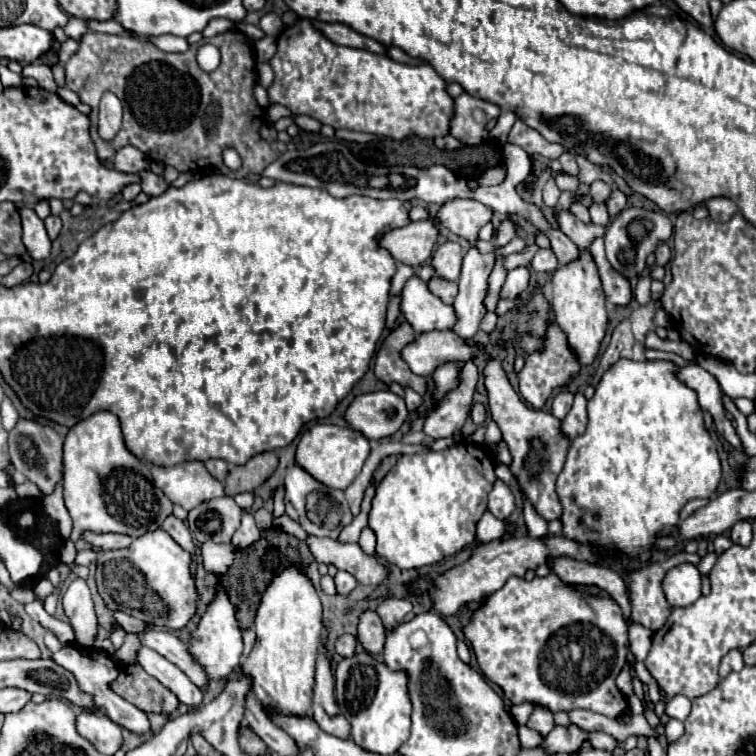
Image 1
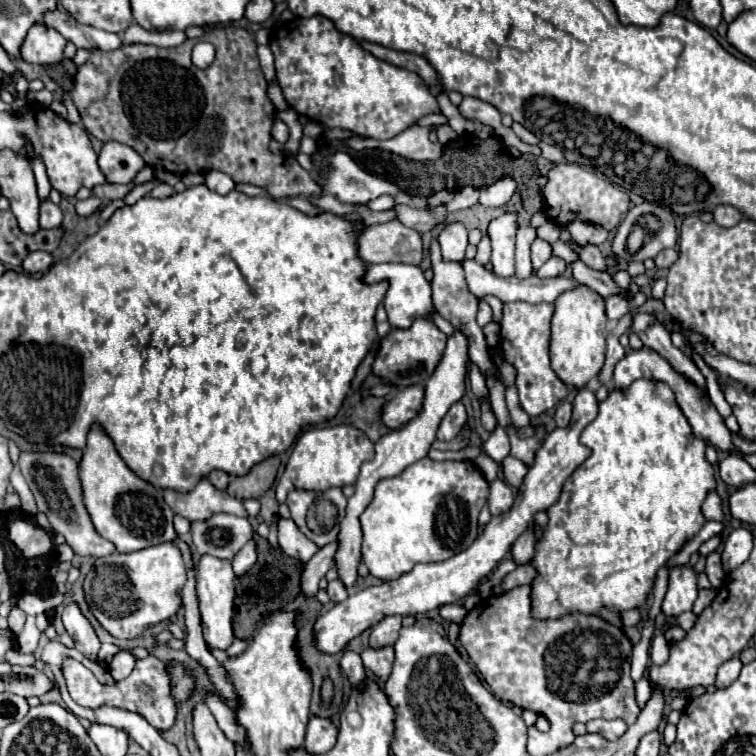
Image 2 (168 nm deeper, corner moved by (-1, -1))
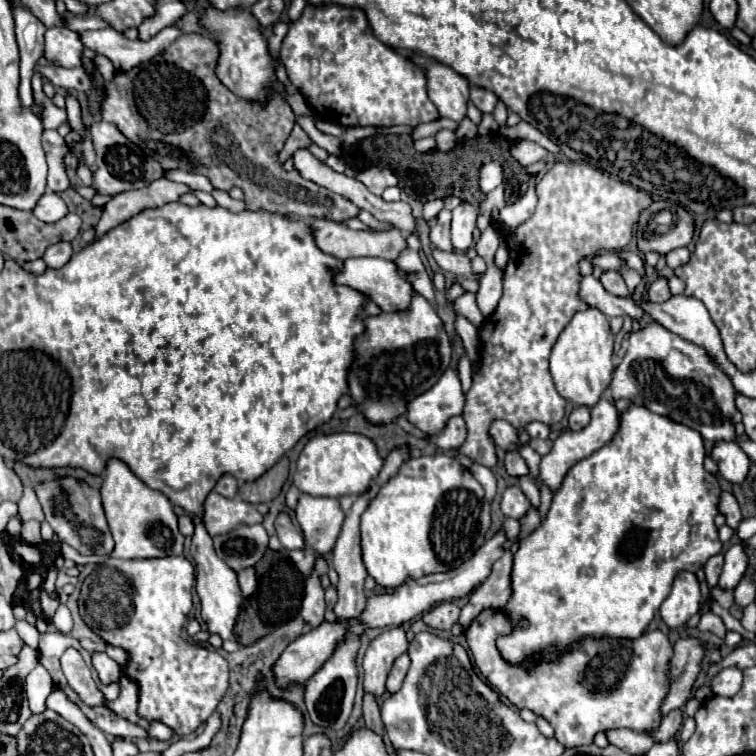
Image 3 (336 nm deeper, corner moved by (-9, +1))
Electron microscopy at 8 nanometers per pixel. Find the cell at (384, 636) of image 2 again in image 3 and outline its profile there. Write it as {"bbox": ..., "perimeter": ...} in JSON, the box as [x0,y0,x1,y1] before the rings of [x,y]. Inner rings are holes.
{"bbox":[364,627,408,699],"perimeter":[[[402,627],[388,629],[370,643],[364,655],[364,693],[370,693],[374,699],[380,699],[386,693],[386,677],[392,663],[406,653],[406,649],[408,641]]]}

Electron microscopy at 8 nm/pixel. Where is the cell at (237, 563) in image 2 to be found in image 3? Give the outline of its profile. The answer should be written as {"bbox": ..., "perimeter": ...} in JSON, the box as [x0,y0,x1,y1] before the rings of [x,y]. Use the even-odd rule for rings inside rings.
{"bbox":[238,569,256,597],"perimeter":[[[244,569],[244,573],[238,575],[238,583],[240,583],[240,591],[242,591],[242,597],[250,597],[256,589],[256,575],[254,575],[254,569]]]}

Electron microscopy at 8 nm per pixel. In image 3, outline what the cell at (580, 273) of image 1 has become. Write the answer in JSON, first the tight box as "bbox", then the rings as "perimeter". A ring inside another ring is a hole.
{"bbox":[550,309,614,407],"perimeter":[[[600,309],[580,311],[572,317],[566,329],[560,333],[552,355],[550,355],[550,373],[556,385],[556,391],[574,405],[592,407],[600,401],[608,389],[614,372],[612,360],[614,335],[608,325],[608,317]]]}

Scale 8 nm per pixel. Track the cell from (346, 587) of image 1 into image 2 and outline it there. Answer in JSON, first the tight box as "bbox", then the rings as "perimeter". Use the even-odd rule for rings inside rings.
{"bbox":[326,579,348,603],"perimeter":[[[336,579],[336,581],[330,581],[326,591],[328,591],[330,599],[332,599],[332,601],[336,601],[336,603],[340,603],[340,601],[344,601],[344,599],[348,597],[348,589],[346,589],[346,585],[344,585],[340,579]]]}

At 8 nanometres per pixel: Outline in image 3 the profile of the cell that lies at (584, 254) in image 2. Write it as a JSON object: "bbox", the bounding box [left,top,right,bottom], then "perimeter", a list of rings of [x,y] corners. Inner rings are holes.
{"bbox":[600,271,630,297],"perimeter":[[[606,271],[600,277],[600,283],[604,285],[604,289],[616,297],[630,297],[630,291],[626,289],[626,283],[622,279],[622,275],[618,271]]]}

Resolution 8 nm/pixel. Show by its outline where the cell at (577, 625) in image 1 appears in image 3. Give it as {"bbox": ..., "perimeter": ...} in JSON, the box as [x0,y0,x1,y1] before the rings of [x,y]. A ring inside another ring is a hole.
{"bbox":[466,609,672,747],"perimeter":[[[484,609],[466,629],[466,641],[474,655],[474,665],[480,673],[488,679],[490,687],[502,693],[514,707],[530,709],[536,715],[544,717],[556,731],[556,739],[564,747],[580,747],[592,745],[596,733],[606,733],[610,729],[628,727],[636,733],[654,735],[660,727],[662,713],[660,705],[670,691],[670,659],[672,659],[672,645],[668,635],[662,631],[648,631],[640,639],[584,639],[576,643],[568,653],[560,653],[554,663],[540,661],[536,667],[524,671],[508,665],[496,649],[496,637],[500,633],[510,633],[512,623],[508,615],[500,609]]]}

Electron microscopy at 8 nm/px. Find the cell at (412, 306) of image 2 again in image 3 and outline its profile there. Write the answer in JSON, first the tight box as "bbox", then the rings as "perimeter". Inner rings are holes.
{"bbox":[332,257,412,311],"perimeter":[[[352,257],[344,261],[344,267],[332,277],[336,285],[348,285],[356,291],[360,291],[364,297],[374,301],[382,311],[400,311],[408,309],[408,301],[412,297],[412,285],[396,271],[396,265],[392,261],[374,259],[374,257]]]}

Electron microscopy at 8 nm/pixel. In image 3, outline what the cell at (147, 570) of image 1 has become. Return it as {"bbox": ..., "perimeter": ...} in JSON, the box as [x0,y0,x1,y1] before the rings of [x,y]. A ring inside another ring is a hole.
{"bbox":[78,557,228,735],"perimeter":[[[108,557],[100,563],[82,583],[78,609],[86,625],[98,633],[108,645],[120,647],[128,653],[124,673],[138,685],[138,713],[146,721],[160,721],[168,725],[176,735],[190,735],[202,725],[214,711],[228,689],[228,663],[210,649],[190,645],[182,639],[182,627],[188,621],[192,609],[194,567],[186,557],[162,557],[142,561],[122,561]]]}

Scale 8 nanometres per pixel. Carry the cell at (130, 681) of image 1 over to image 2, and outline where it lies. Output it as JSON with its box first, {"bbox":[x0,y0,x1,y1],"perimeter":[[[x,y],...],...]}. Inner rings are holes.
{"bbox":[64,657,176,731],"perimeter":[[[146,657],[146,659],[138,659],[134,671],[122,679],[116,681],[114,685],[102,685],[90,669],[86,669],[80,661],[74,659],[66,659],[64,661],[64,677],[68,681],[68,691],[72,695],[72,699],[84,707],[102,707],[102,705],[114,705],[114,707],[122,707],[126,711],[134,711],[144,715],[158,731],[166,731],[174,725],[176,719],[176,701],[172,697],[172,685],[170,685],[170,675],[166,671],[166,665],[156,659],[156,657]]]}

